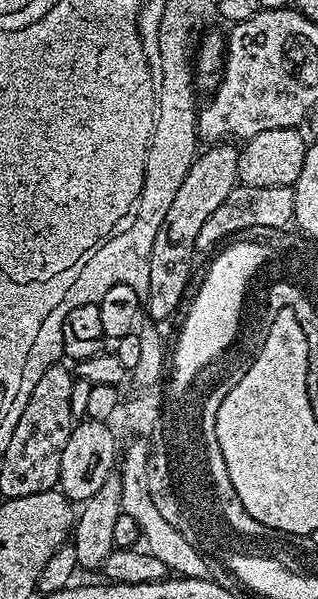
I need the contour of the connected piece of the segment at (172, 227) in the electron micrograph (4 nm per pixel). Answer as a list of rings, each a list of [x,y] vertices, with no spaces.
[[[221,142],[202,150],[175,193],[171,209],[160,224],[151,247],[150,283],[145,294],[145,311],[155,321],[169,318],[180,305],[187,289],[196,254],[199,230],[208,216],[223,203],[238,184],[238,155],[240,150],[231,143]]]

